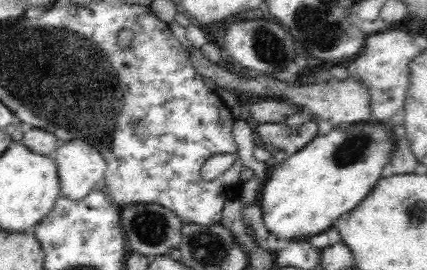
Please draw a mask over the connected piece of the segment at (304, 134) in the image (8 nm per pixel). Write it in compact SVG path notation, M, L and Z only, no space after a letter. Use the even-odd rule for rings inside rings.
M314 119L301 125L299 129L288 129L282 122L258 124L253 132L263 145L271 145L271 147L282 151L287 157L291 157L314 138L316 129L316 119Z

